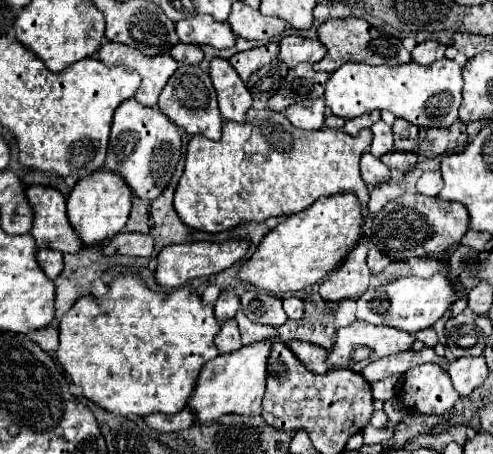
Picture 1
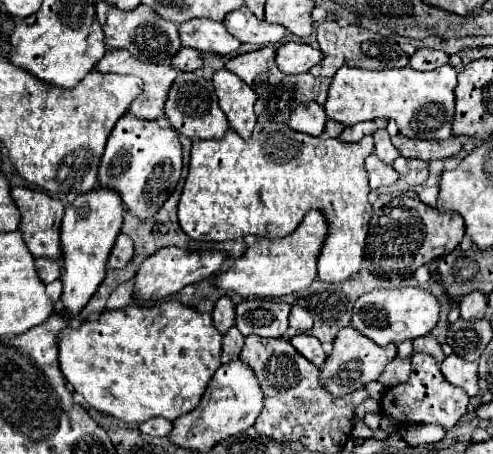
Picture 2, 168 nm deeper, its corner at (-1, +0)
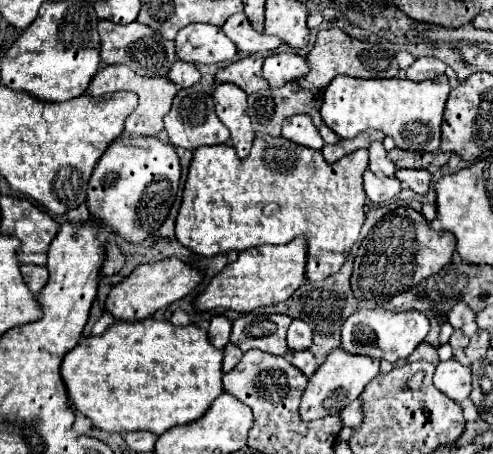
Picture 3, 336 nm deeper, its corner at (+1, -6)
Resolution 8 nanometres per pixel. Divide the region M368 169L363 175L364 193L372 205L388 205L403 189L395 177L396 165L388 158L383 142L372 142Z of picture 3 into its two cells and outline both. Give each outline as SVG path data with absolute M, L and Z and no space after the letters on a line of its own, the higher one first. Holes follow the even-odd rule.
M372 142L369 151L368 169L383 176L395 176L396 165L388 158L383 142Z
M367 169L363 175L364 193L372 205L388 205L403 189L395 176L383 176Z

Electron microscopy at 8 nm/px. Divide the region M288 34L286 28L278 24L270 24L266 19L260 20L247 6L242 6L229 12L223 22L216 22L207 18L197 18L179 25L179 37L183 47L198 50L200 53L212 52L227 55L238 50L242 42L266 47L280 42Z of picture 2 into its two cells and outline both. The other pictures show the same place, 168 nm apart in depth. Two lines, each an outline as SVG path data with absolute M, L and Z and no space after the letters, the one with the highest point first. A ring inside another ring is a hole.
M247 6L229 12L224 18L224 26L239 42L248 42L256 46L266 47L276 44L288 34L286 28L278 24L270 24L266 19L260 20Z
M197 18L179 25L179 37L183 47L227 55L238 50L241 42L232 36L223 22Z

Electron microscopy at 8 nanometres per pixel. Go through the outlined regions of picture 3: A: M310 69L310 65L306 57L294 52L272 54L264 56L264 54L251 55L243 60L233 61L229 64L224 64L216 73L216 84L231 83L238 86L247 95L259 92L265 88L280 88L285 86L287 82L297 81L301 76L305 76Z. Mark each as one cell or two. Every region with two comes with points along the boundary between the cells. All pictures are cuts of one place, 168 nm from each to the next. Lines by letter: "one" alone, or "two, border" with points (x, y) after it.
A: two, border (265, 57), (261, 73), (269, 86)

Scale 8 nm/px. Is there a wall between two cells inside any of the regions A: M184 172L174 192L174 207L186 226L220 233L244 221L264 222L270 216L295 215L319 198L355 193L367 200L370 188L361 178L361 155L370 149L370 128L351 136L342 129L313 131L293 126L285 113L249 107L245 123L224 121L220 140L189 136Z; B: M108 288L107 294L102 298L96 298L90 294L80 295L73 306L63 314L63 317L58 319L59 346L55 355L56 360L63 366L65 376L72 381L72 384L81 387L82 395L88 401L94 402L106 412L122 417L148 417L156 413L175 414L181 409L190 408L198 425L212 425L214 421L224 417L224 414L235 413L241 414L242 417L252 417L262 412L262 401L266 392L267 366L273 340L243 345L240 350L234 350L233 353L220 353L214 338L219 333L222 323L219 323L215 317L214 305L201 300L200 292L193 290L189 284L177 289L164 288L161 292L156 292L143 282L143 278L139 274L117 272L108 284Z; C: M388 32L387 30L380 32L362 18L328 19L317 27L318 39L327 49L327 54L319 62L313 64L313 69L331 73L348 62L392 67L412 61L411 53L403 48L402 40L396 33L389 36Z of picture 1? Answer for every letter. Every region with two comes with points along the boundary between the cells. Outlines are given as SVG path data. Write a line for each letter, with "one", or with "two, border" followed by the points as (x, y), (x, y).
A: one
B: two, border (219, 354), (210, 359), (200, 369), (192, 393), (185, 403), (187, 407)
C: one

